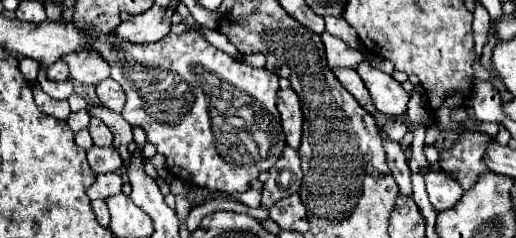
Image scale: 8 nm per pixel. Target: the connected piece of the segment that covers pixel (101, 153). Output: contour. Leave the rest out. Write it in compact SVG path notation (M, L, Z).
M93 146L91 150L87 150L87 160L95 174L115 172L123 164L115 148L99 148L99 146Z

